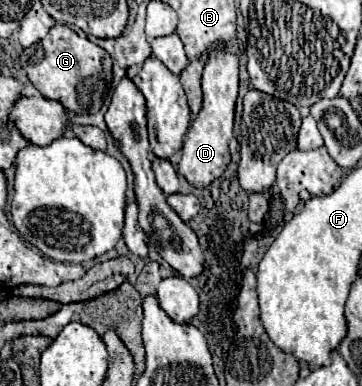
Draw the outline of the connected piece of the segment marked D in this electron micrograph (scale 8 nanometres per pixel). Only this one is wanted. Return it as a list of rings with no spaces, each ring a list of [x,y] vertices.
[[[224,47],[214,49],[208,55],[208,63],[204,67],[201,87],[203,92],[202,109],[186,131],[182,159],[176,167],[178,175],[182,175],[194,187],[210,185],[214,179],[218,179],[226,171],[226,167],[230,163],[228,143],[232,139],[234,103],[238,97],[238,57]]]

